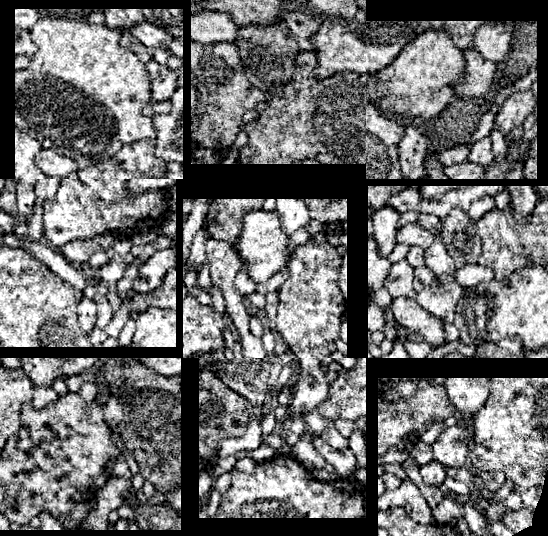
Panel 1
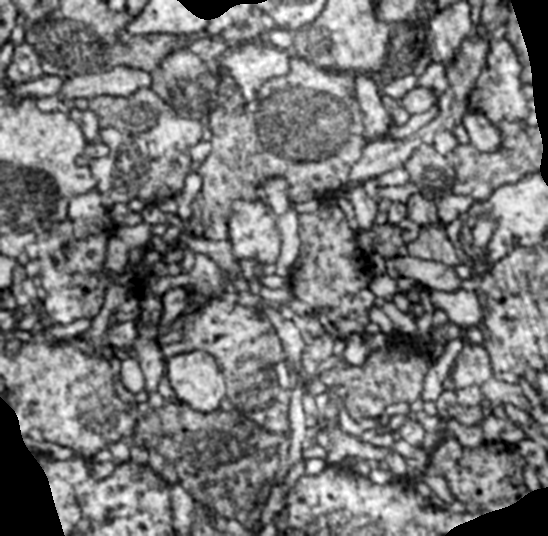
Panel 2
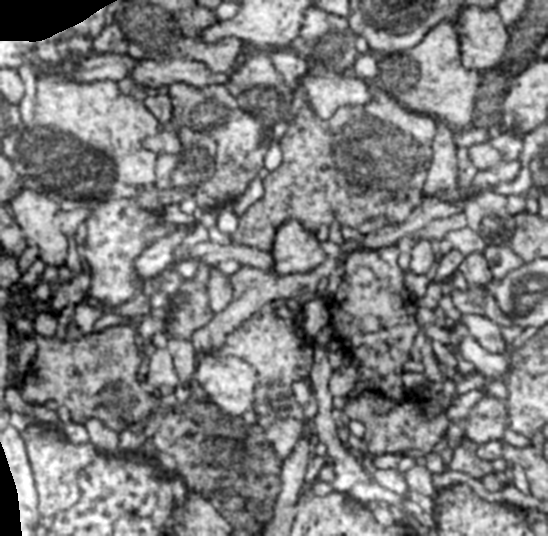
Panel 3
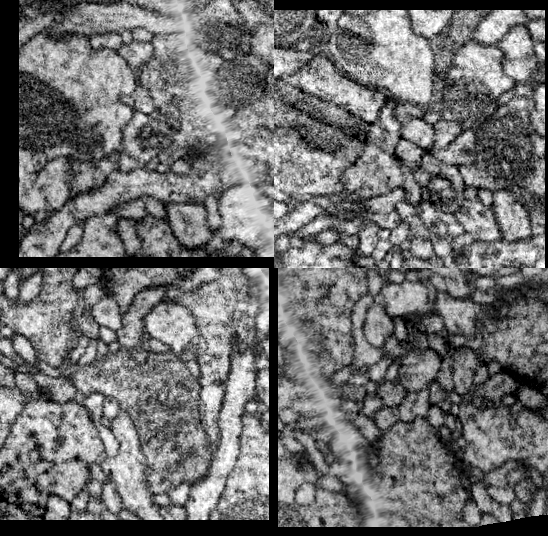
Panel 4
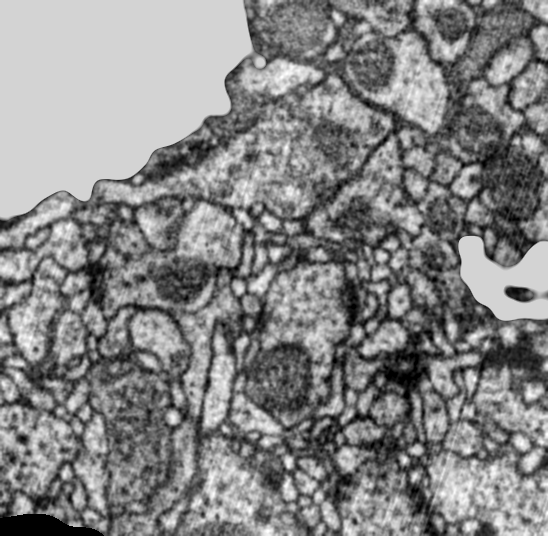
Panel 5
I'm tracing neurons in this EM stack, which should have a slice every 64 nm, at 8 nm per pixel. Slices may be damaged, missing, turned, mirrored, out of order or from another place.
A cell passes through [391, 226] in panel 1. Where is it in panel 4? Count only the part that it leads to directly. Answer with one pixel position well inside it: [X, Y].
[369, 236]

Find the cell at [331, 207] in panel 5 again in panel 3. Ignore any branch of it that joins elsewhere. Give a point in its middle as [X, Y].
[443, 176]

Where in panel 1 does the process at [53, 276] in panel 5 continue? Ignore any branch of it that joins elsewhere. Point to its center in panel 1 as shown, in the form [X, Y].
[33, 313]

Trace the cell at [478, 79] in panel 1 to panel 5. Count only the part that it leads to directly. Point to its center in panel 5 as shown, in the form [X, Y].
[440, 15]

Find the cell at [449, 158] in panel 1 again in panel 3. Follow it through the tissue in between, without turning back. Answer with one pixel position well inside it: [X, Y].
[469, 138]

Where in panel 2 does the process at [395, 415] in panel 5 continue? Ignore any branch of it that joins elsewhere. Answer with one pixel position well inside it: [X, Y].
[474, 366]

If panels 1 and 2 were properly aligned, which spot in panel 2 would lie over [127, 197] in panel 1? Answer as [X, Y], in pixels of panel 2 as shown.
[118, 260]

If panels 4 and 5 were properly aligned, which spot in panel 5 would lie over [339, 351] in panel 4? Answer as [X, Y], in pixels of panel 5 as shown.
[316, 387]

